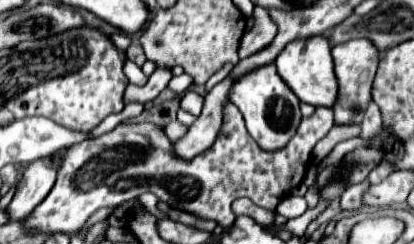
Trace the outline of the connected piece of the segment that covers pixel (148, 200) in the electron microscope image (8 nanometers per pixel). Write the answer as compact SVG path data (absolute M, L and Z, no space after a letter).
M150 192L142 194L138 198L139 202L144 205L158 219L168 218L168 216L155 207L155 196Z

